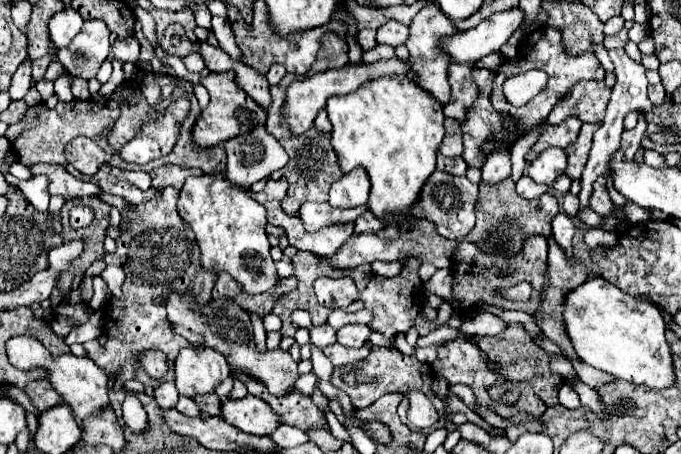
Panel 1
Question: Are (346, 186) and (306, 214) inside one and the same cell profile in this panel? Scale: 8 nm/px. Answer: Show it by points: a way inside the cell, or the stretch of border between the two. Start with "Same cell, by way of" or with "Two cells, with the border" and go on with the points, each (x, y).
Two cells, with the border (328, 202), (333, 207), (342, 210), (348, 208), (355, 208), (367, 204)

